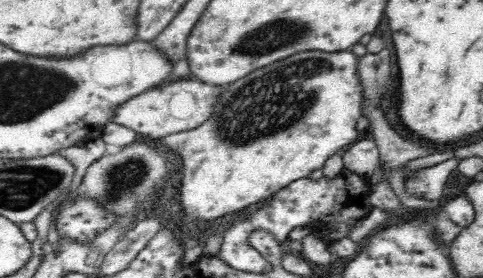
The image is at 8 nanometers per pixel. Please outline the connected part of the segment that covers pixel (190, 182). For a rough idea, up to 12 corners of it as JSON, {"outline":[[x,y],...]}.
{"outline":[[351,50],[224,85],[180,155],[185,216],[268,203],[360,140]]}

